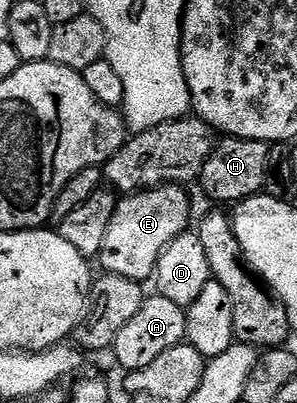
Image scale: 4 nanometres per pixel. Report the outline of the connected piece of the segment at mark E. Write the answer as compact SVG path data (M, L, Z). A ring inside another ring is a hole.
M161 185L158 189L145 189L142 193L122 196L115 207L115 216L107 227L99 264L105 273L123 275L145 283L157 272L159 255L189 225L189 197L180 185Z

